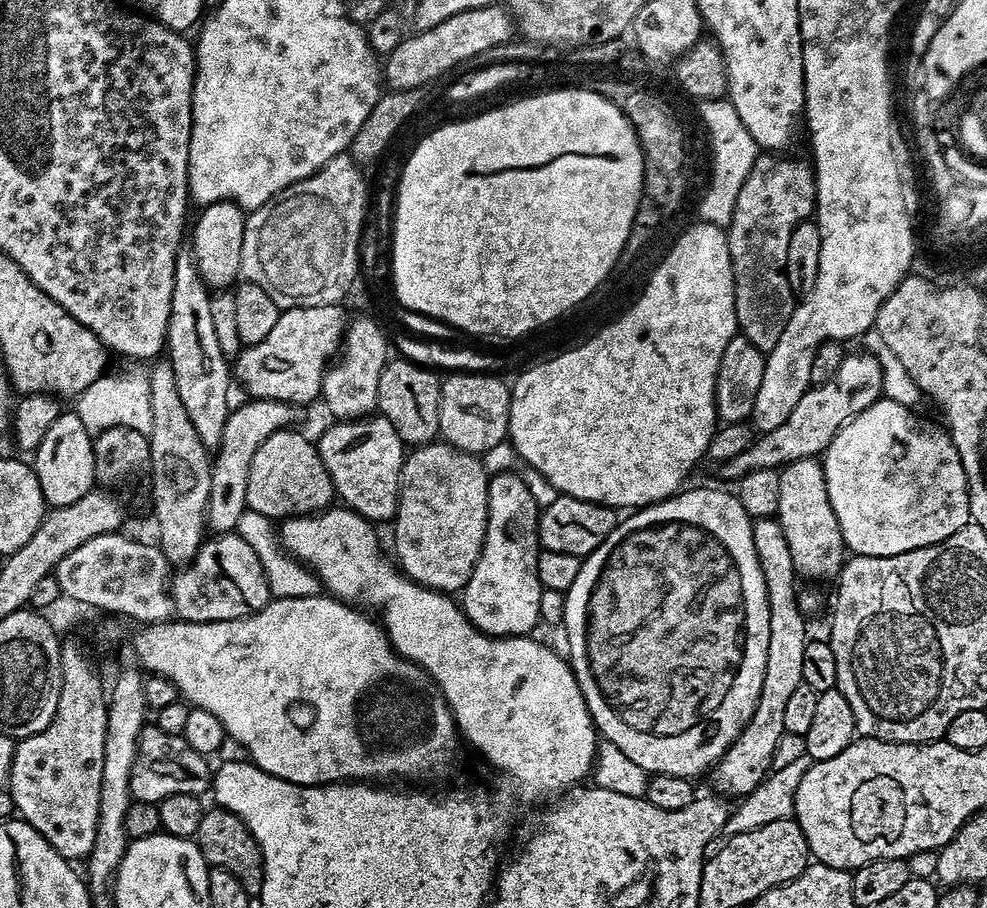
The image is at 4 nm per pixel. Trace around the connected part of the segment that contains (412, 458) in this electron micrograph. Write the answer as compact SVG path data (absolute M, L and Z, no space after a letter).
M433 442L413 447L405 455L400 475L400 497L392 528L396 543L395 563L415 584L445 594L459 593L470 582L474 566L484 545L488 525L488 481L490 472L480 465L479 455L458 450L447 442Z

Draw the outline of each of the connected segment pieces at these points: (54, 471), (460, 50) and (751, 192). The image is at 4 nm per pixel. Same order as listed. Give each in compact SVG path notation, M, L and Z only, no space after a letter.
M72 410L61 411L60 416L54 418L50 430L46 430L46 438L42 438L34 453L34 467L48 508L70 506L87 492L93 491L96 484L93 439L93 433L82 426L82 418L78 418Z
M495 3L482 10L462 10L454 18L434 26L434 30L405 35L400 44L382 64L382 76L389 89L408 91L424 88L431 80L447 74L451 68L459 69L461 64L497 44L506 44L514 36L514 21L508 9Z
M760 154L742 183L742 190L734 204L733 218L726 227L734 274L736 326L739 335L754 342L754 346L765 354L778 346L778 338L782 338L782 330L786 330L786 322L790 322L798 303L797 296L790 290L790 278L786 278L786 250L790 246L794 226L809 219L816 211L816 174L813 165L804 160L791 160L788 154Z

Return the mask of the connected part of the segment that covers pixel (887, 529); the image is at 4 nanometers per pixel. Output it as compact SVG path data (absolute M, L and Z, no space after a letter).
M881 398L874 402L874 406L866 406L862 414L853 416L851 420L845 422L840 427L838 434L830 442L830 446L822 453L822 463L824 465L824 477L826 478L826 490L830 494L830 506L834 506L834 514L838 518L838 526L842 530L845 549L849 553L858 556L893 556L894 554L906 554L906 550L918 550L931 544L942 542L950 538L962 526L970 522L968 514L968 479L962 466L962 458L954 446L951 436L943 427L931 424L928 420L923 420L911 407L899 405L898 402Z

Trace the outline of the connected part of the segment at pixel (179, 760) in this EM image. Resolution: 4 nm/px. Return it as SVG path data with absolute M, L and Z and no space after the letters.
M146 726L138 738L134 770L130 770L130 790L133 801L159 805L170 794L190 794L203 797L211 789L214 768L209 757L198 754L186 743L183 735L166 734L155 726Z

